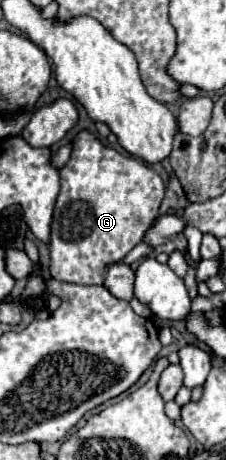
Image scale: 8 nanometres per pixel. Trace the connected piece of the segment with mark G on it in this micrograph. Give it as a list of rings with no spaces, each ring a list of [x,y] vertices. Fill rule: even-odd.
[[[90,131],[72,139],[70,161],[60,169],[60,195],[50,239],[50,275],[62,283],[102,285],[106,265],[120,261],[158,219],[164,199],[162,177],[144,161],[102,145]]]

